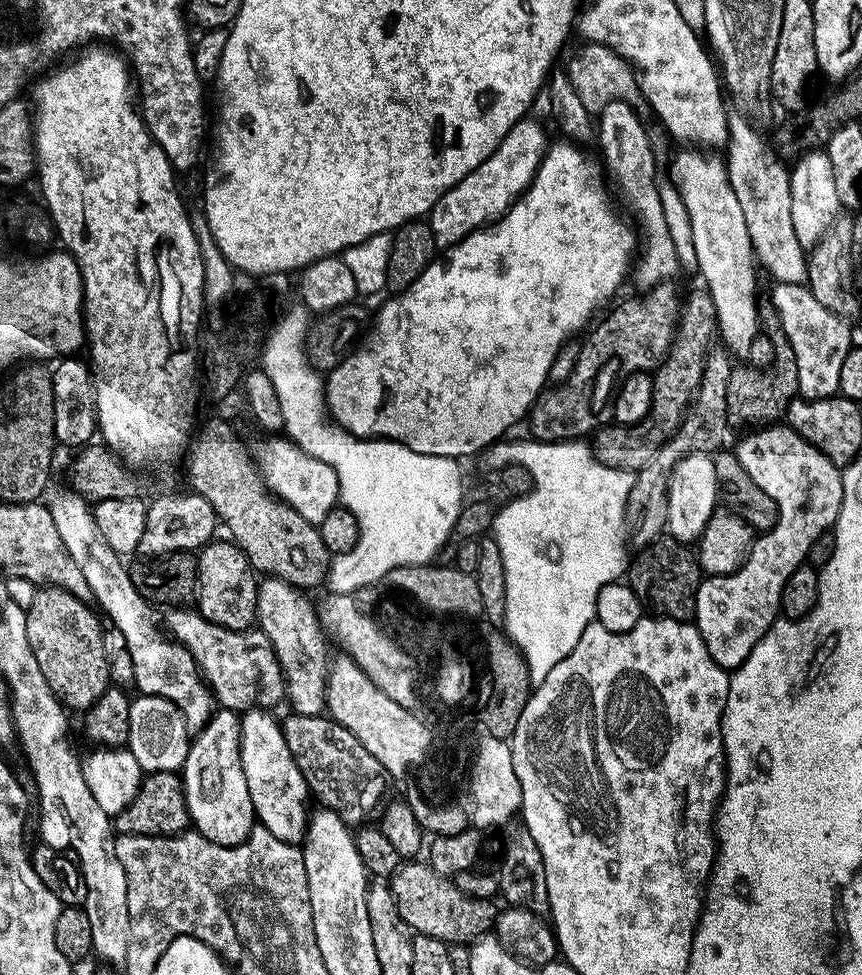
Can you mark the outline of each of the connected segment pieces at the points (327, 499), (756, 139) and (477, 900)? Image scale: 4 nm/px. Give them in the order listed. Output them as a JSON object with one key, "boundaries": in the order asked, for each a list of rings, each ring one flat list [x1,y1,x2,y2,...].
{"boundaries":[[[264,438,260,449,254,452,260,479,265,488,276,497,289,504,306,522,319,525,330,510,337,507,340,498,338,474,326,460,307,456,301,448,284,438]],[[734,110,729,113,726,163,730,186,734,186,734,194,738,194,752,251,763,271,765,268,776,284,804,284,808,279,808,256,798,242,798,234,794,234,790,211,790,168,775,147,766,148,761,134,754,127,742,112]],[[404,862,400,869,390,877,390,887,394,894,394,902,398,914,402,914,402,922,412,928,413,933,438,938,442,943,451,945,471,945,472,941,480,939,482,936,489,935,496,927,496,917,498,908,492,905,491,899,482,896,471,896,462,894,458,890,455,879,438,874,427,862]]]}

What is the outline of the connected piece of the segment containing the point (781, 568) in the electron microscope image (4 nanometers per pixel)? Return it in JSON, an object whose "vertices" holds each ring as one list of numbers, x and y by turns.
{"vertices":[[776,422,749,432,752,433,742,437,734,445,734,451,746,474,750,474,752,481,762,486,762,490,766,490,770,498,774,498,776,524,753,539,752,547,739,568,725,576,708,576,701,579,700,589,696,592,695,626,706,642,706,650,710,650,710,658,714,658,717,666,725,670,739,668,740,663,750,654,750,650,754,650,756,643,766,634,768,627,781,615,782,590,790,574,794,574,794,570,807,561,810,546,814,546,819,536,835,525,840,516,844,489,842,472,836,463,826,458,826,454,806,442,806,438,799,436,792,428]]}

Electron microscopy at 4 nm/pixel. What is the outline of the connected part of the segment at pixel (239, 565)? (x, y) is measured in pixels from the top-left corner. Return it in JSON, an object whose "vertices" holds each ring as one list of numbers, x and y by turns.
{"vertices":[[213,539,203,545,196,556,198,586,194,604,202,618,217,623,227,630,243,632,256,624,258,576,241,548,227,539,224,539,225,541,220,539]]}

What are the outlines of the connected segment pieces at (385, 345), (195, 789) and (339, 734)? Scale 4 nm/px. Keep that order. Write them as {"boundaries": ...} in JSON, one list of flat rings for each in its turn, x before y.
{"boundaries":[[[549,143,531,186,499,220,471,232,469,236,459,240,452,247,443,249,429,262,426,270,422,270,422,274,409,288,405,288,399,294,389,295,390,298,381,306,380,313,377,316,375,313,358,347,349,352,337,368,327,373,324,386,326,412,341,428,357,438,396,440,418,454,463,458,463,456,472,456,475,452,475,456,483,453,507,433,504,432,507,428,514,427,523,416,525,419,531,413,532,404,539,398,541,392,545,391,549,383,548,371,554,358,560,353,566,341,575,337,572,336,575,332,583,333,589,327,588,319,595,314,596,308,602,307,619,290,624,275,627,272,629,275,630,265,638,248,638,236,633,225,629,221,628,225,612,209,612,200,608,197,607,186,604,185,605,169,597,161,596,165,590,157,584,156,583,150,580,149,583,147,579,143,563,143]],[[223,707,213,711,204,729,195,733,194,739,188,745,188,757,182,769,182,787,191,827,210,842,218,846,234,846,241,844,252,833,257,818,254,806,250,802,246,774,242,774,240,716,235,711]],[[288,714,288,717,283,717,282,727,286,746,298,766,302,778,308,783,311,795,315,799,317,796,323,807,338,814,344,824,363,825,365,823,364,815,376,804,376,796,372,792,364,792,360,796,360,788,380,788,383,786,384,780,386,781,385,770,378,762,378,758,374,758,374,754,370,754,370,750,366,750,366,746,362,746,362,742,358,742,358,738,354,738,354,734,350,734,350,730,346,730,337,720,324,714,318,716]]]}

